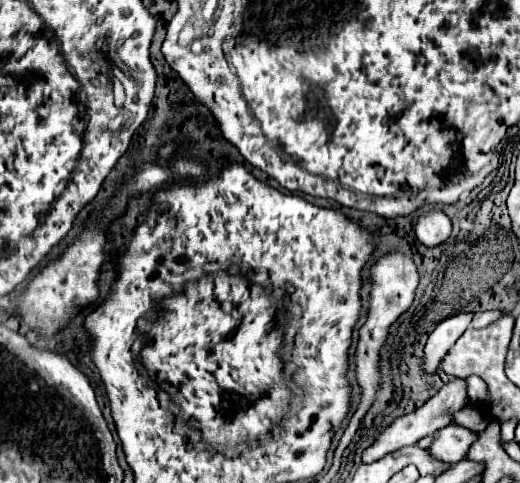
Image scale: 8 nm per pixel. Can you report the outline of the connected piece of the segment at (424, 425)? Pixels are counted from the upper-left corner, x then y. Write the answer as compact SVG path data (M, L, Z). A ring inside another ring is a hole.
M456 378L454 382L448 382L436 396L432 396L420 410L412 412L412 414L406 414L406 416L400 416L396 418L388 428L384 428L384 432L374 440L372 446L368 446L362 454L362 462L364 464L370 464L370 462L376 462L380 460L382 456L394 452L394 450L400 450L404 446L412 446L416 444L420 438L424 436L430 436L434 434L436 430L448 426L452 422L452 412L464 408L468 404L468 396L466 396L466 388L464 388L464 380Z

